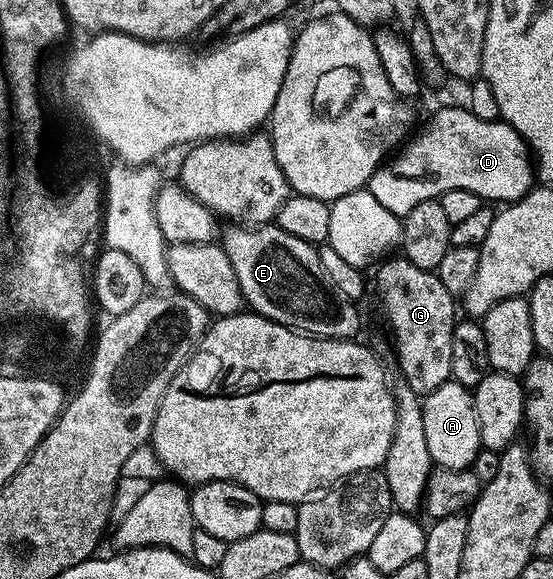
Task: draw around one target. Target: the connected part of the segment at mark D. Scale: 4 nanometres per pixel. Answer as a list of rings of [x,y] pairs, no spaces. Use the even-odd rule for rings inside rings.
[[[443,106],[427,122],[426,129],[414,141],[412,140],[389,162],[379,164],[368,185],[372,197],[396,217],[407,216],[412,206],[420,206],[420,202],[425,200],[437,200],[439,196],[453,188],[472,190],[472,194],[476,194],[484,202],[494,202],[490,200],[513,202],[535,187],[536,165],[532,159],[530,147],[523,136],[501,118],[484,122],[482,118],[476,118],[476,114],[472,114],[469,108]]]

